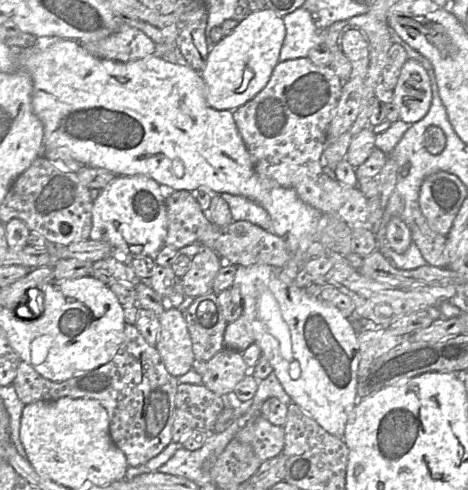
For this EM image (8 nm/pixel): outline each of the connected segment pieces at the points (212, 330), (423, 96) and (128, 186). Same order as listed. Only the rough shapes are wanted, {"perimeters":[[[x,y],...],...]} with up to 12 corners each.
{"perimeters":[[[218,294],[195,298],[183,315],[195,359],[225,347]],[[408,58],[393,89],[400,120],[428,113],[428,72]],[[116,176],[93,201],[89,239],[122,263],[155,259],[166,190]]]}

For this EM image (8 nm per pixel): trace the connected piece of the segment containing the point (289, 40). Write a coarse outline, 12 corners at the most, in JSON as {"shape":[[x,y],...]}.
{"shape":[[299,7],[283,17],[279,62],[308,57],[321,44],[311,13]]}

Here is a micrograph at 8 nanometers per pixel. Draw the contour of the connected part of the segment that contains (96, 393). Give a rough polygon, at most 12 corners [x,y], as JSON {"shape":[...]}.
{"shape":[[138,329],[115,357],[52,382],[21,361],[27,405],[97,400],[137,467],[172,442],[178,377]]}

